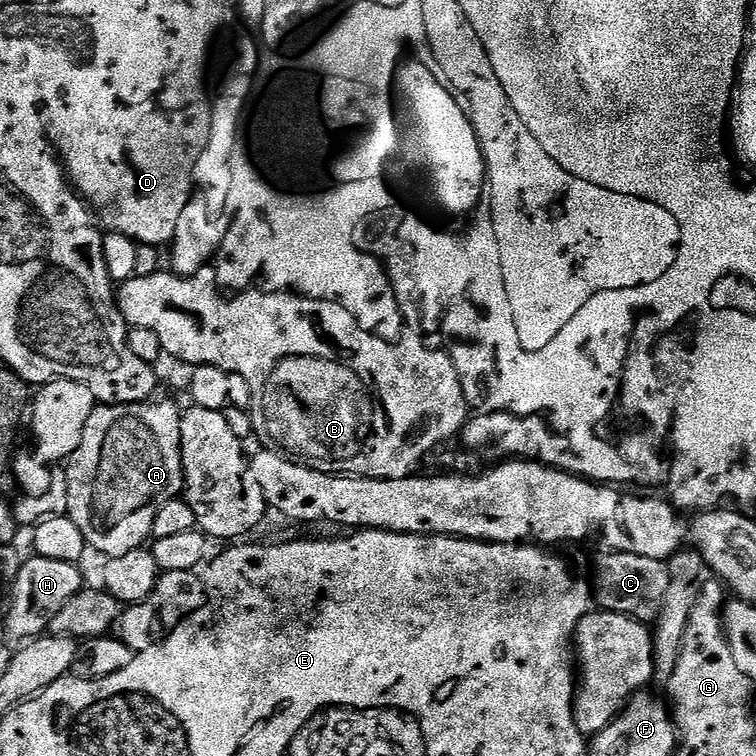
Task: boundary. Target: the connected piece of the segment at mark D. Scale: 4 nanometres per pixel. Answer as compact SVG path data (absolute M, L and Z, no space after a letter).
M91 86L88 98L68 96L68 104L60 104L56 112L45 115L44 126L56 156L66 169L67 179L95 209L105 229L126 235L140 246L171 245L176 238L178 218L182 218L182 210L186 210L194 192L194 173L188 169L188 156L184 156L188 149L183 146L182 135L172 141L169 139L160 112L152 112L152 108L144 108L144 112L124 112L124 108L116 108L116 100L112 100L108 88L96 90Z

